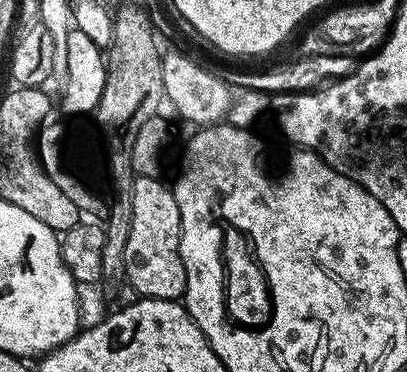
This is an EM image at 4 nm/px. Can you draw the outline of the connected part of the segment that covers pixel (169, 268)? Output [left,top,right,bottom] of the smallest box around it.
[125,176,187,300]

